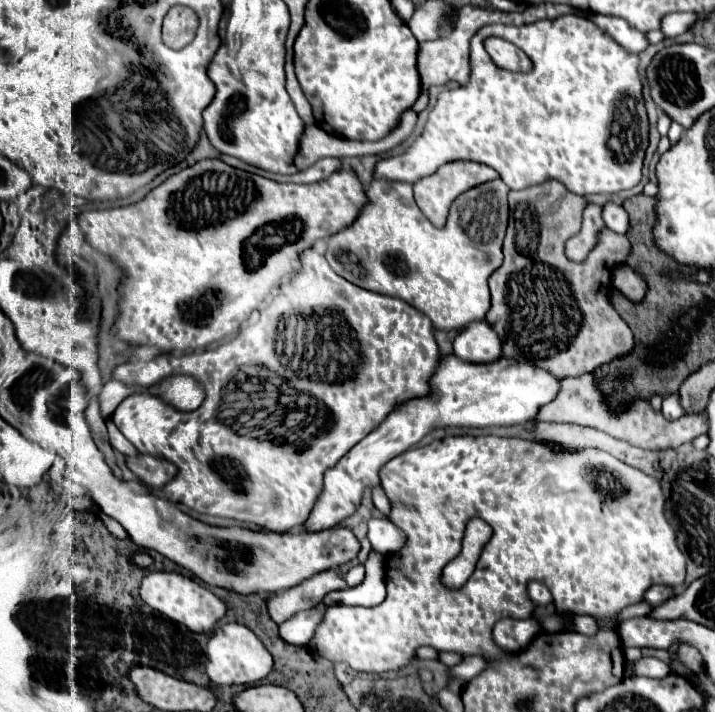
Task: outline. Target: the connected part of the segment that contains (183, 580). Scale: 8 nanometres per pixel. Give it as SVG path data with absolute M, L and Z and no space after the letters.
M150 572L142 580L140 596L148 606L152 606L160 614L168 616L170 620L178 622L179 625L188 628L193 633L213 631L216 623L226 614L226 604L216 594L212 594L202 584L196 584L194 580L182 574L176 574L176 572Z

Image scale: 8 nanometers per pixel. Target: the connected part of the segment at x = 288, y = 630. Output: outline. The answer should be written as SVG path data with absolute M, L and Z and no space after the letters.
M318 604L310 610L298 612L292 618L288 618L286 622L282 622L280 624L280 638L290 644L296 644L296 646L306 646L310 642L310 638L314 636L318 622L324 616L326 608L320 608L320 606L322 604Z

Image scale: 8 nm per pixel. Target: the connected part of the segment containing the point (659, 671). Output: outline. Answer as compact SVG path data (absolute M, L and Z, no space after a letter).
M640 658L634 662L626 662L626 670L634 676L648 676L648 678L664 678L670 674L670 666L658 658Z

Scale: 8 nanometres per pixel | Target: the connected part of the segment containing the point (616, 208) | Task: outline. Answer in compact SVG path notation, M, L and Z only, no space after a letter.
M606 202L602 206L602 218L606 222L606 226L618 234L626 234L628 230L628 214L620 204L614 202Z

